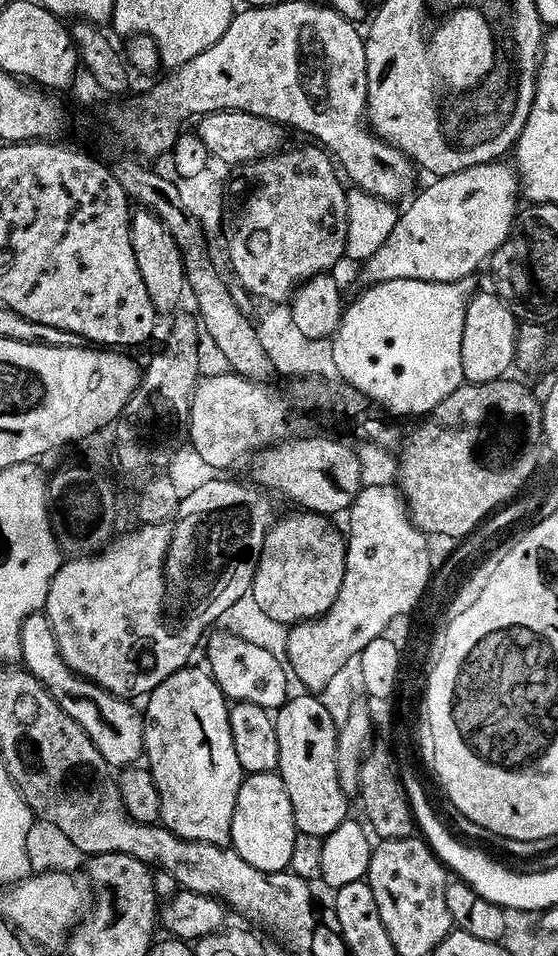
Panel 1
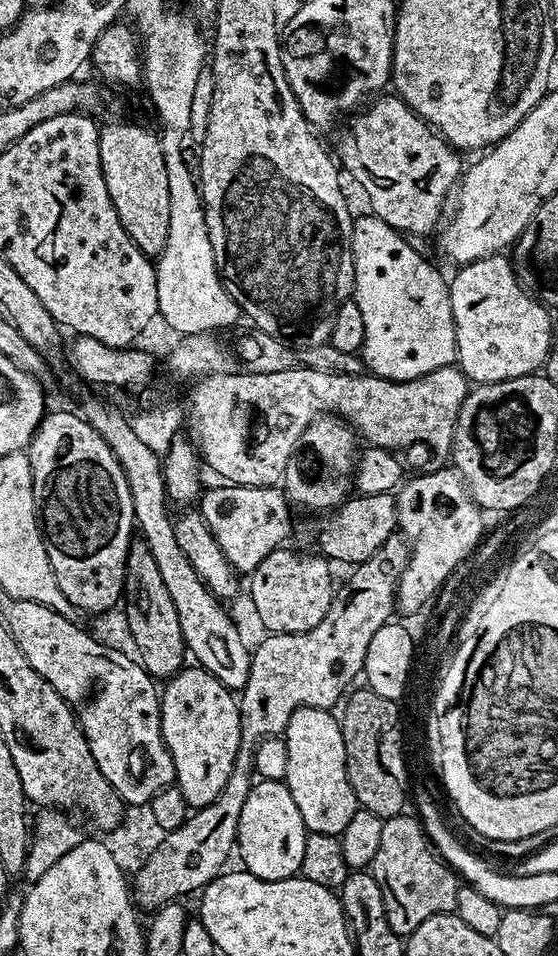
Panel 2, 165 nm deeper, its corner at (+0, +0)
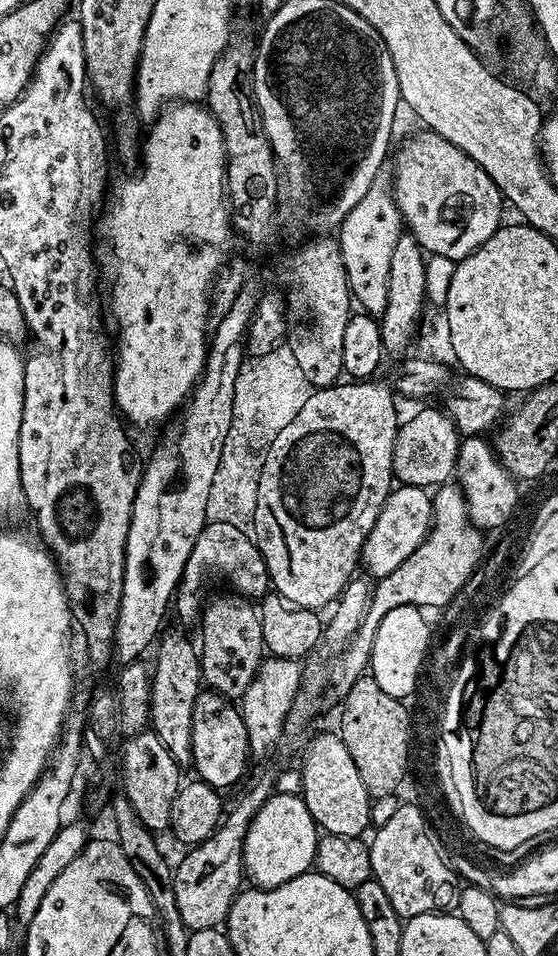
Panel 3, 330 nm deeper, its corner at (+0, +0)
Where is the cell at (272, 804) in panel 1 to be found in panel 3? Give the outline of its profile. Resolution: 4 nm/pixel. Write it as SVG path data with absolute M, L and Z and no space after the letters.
M276 792L269 796L268 801L254 814L254 818L248 827L248 833L244 839L244 854L242 857L242 868L252 879L253 885L261 888L277 888L313 867L316 859L316 842L318 839L318 825L316 819L310 814L310 810L304 805L303 795L291 796Z

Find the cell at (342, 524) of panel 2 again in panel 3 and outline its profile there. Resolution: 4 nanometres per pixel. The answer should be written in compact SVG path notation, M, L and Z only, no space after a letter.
M400 484L389 492L382 510L378 514L378 522L374 522L374 530L366 538L360 559L363 567L368 567L367 575L379 578L386 574L394 574L418 546L426 538L432 528L432 496L429 489L414 485Z

